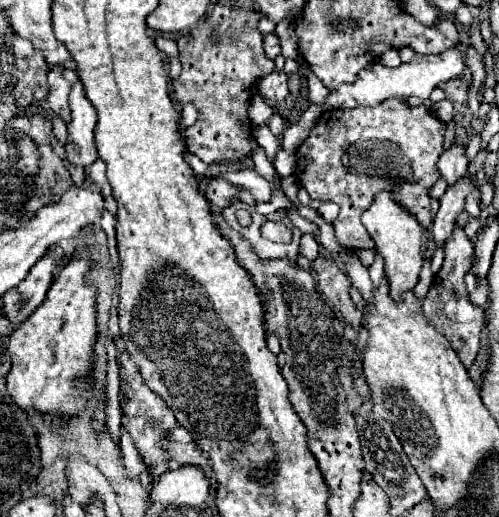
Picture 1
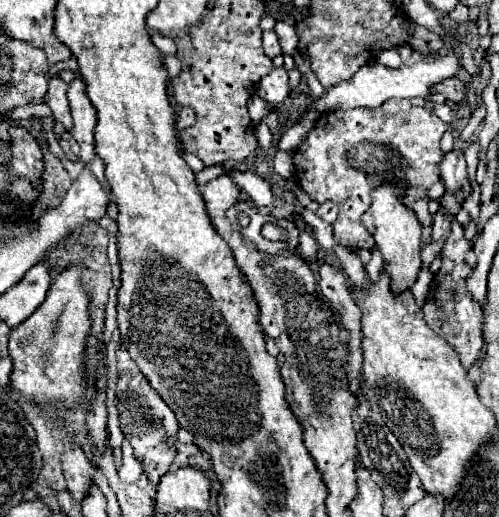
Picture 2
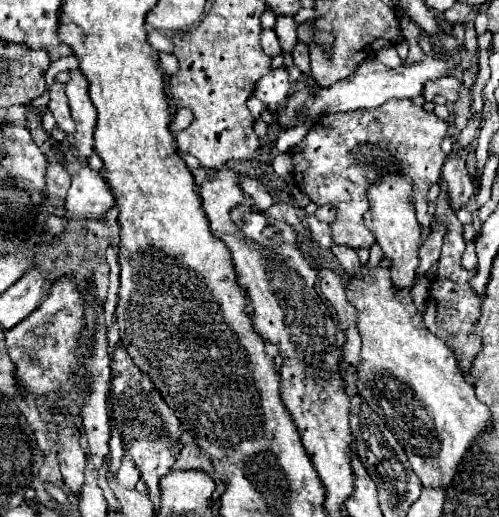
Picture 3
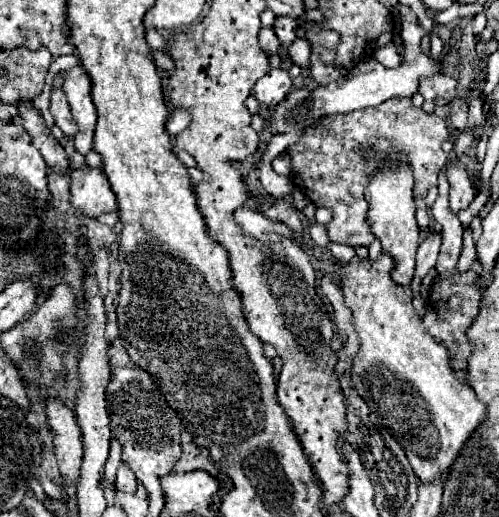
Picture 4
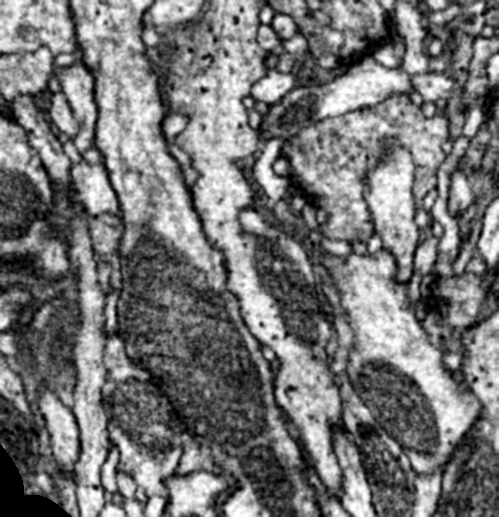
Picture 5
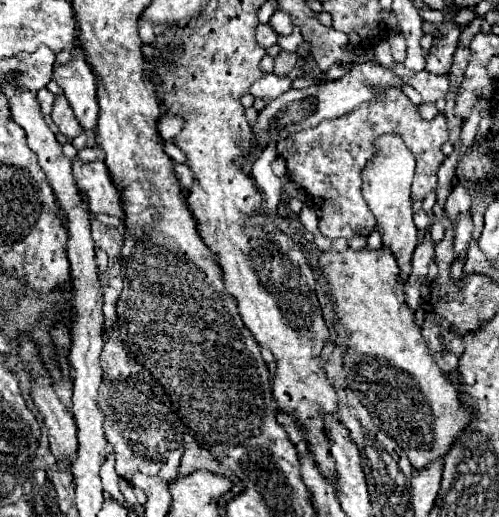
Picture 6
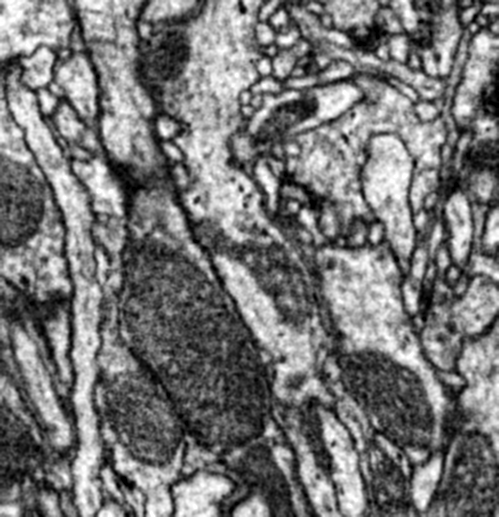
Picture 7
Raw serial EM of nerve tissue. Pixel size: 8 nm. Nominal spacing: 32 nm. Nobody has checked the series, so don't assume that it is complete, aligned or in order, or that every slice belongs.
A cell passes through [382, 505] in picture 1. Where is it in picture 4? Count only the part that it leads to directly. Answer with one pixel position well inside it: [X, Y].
[360, 503]

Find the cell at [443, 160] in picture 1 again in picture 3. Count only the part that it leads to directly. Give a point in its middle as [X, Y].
[454, 169]

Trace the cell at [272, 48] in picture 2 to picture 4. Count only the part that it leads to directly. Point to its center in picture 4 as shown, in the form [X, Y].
[268, 37]

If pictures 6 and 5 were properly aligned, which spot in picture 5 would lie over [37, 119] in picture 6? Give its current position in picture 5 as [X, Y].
[37, 119]

